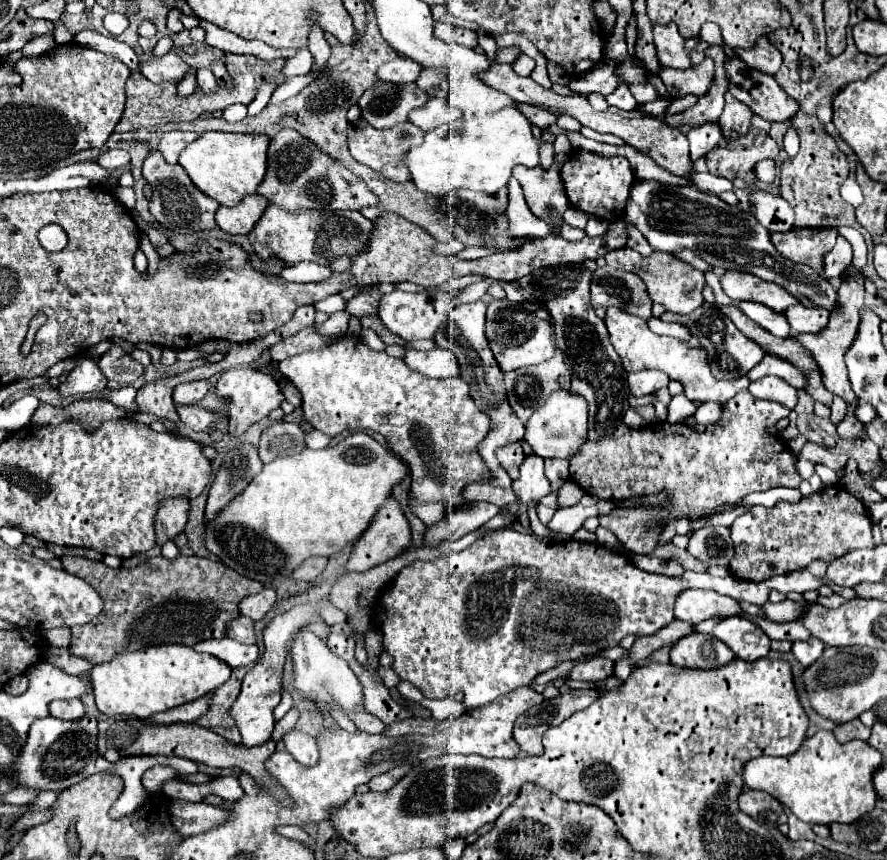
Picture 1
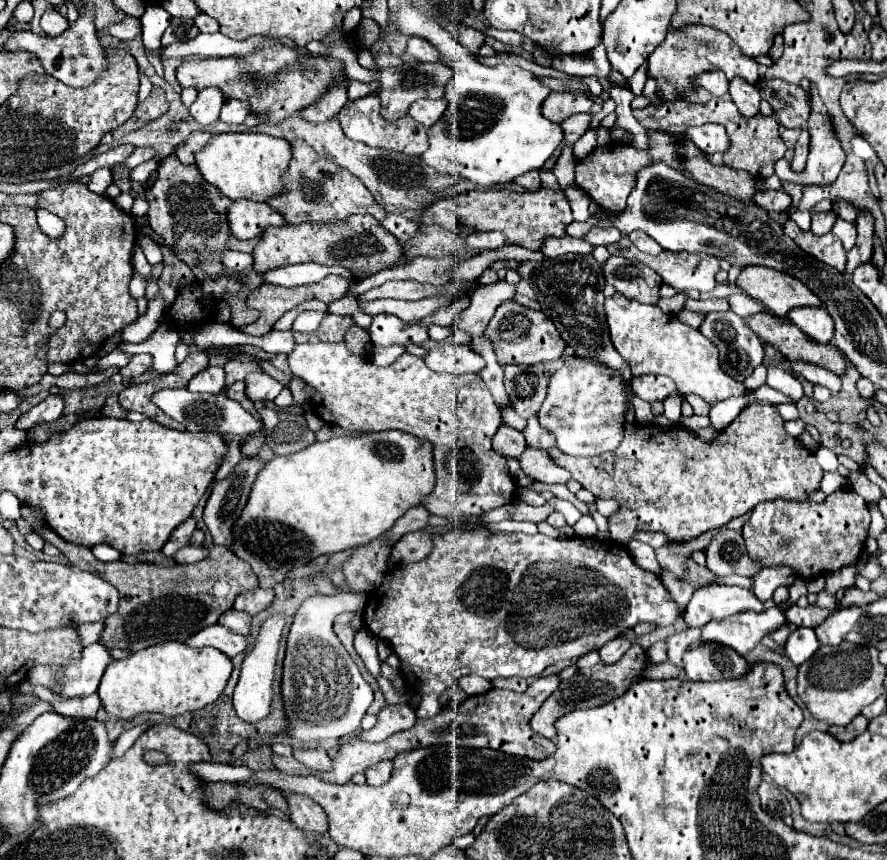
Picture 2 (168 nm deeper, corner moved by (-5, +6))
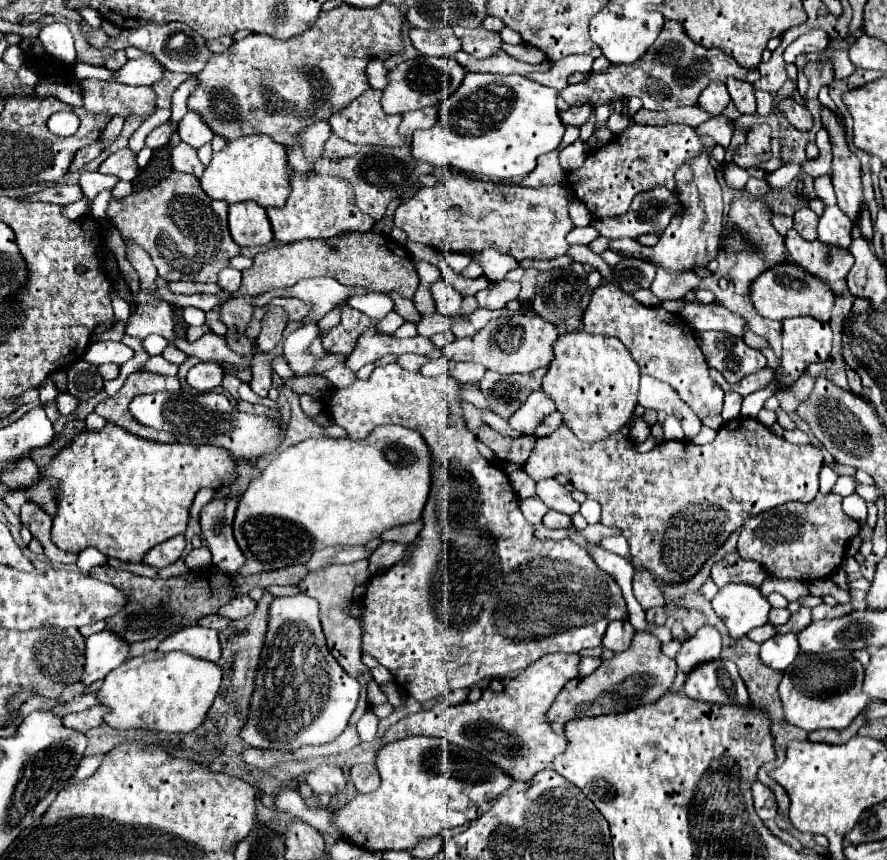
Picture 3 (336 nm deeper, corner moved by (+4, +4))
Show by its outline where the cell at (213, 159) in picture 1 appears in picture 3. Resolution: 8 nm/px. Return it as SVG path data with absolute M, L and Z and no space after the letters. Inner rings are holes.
M247 136L227 142L221 152L213 154L211 164L201 176L201 186L213 200L225 200L229 204L253 200L263 208L281 208L291 194L287 148L269 136Z

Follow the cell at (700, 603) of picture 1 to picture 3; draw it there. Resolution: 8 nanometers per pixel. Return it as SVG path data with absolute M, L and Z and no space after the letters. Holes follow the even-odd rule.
M727 584L713 598L717 616L725 622L729 636L739 640L751 628L765 626L769 620L771 604L757 586L751 584Z

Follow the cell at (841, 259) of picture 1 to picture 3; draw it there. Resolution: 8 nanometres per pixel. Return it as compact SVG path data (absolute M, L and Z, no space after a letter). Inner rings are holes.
M831 206L831 208L825 208L825 214L819 220L817 240L829 246L849 248L851 230L853 230L851 220L839 210L839 206Z

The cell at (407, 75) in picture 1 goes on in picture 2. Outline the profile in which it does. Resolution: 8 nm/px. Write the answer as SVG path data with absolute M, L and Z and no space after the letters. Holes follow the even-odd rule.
M420 38L408 40L406 54L410 54L416 62L438 62L440 60L436 48L432 48L432 44L428 44L426 40L420 40Z

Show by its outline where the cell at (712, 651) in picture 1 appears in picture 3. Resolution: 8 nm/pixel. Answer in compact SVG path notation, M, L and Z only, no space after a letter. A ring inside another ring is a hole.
M729 660L729 672L719 674L715 662L705 662L699 670L693 670L685 682L685 694L693 700L707 704L739 704L747 706L747 688L737 672L737 666Z

